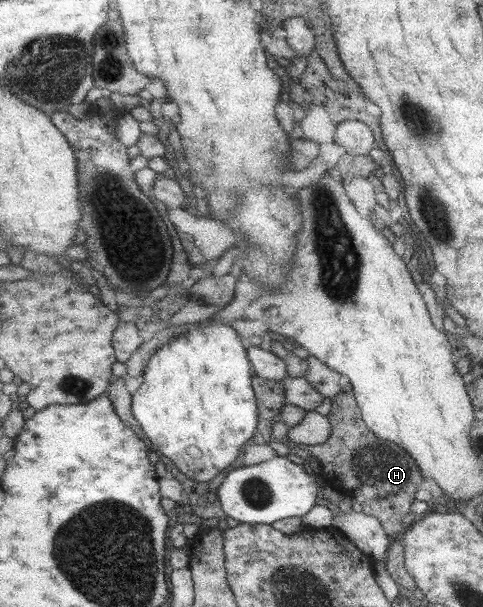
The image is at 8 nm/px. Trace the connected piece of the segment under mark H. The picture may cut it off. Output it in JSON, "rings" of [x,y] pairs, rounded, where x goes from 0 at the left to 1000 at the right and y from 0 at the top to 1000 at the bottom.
{"rings":[[[704,647],[687,659],[685,679],[679,689],[689,702],[689,713],[671,731],[650,735],[611,730],[598,712],[607,702],[588,694],[567,699],[565,722],[582,727],[598,738],[638,741],[665,766],[665,786],[671,794],[687,794],[696,801],[696,789],[704,801],[720,811],[731,811],[731,819],[752,834],[752,843],[776,850],[791,858],[803,883],[814,890],[828,888],[845,875],[847,867],[839,853],[861,827],[861,811],[878,794],[878,783],[863,766],[859,755],[824,731],[783,722],[752,690],[752,679],[739,664],[737,649]]]}

